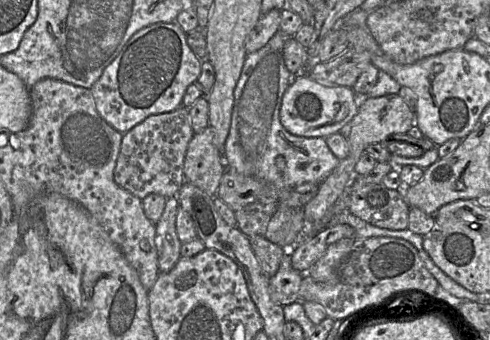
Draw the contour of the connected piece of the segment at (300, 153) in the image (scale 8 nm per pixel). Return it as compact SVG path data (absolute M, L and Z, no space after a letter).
M280 30L268 43L256 52L246 56L239 80L234 89L234 105L229 134L225 141L225 169L233 168L239 174L257 177L278 189L293 189L303 183L322 183L338 165L339 159L333 154L323 137L302 137L288 132L280 121L282 98L294 77L287 69L283 50L287 35Z

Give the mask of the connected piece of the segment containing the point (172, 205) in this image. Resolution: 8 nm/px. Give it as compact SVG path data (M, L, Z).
M176 196L166 200L162 216L156 223L155 244L160 273L169 272L181 258L181 245L176 230L179 201Z

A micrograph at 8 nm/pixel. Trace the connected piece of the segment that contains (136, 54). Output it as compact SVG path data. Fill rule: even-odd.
M157 22L137 31L90 88L100 116L122 134L153 114L171 112L182 105L183 96L202 71L202 60L191 50L187 34L174 22Z

